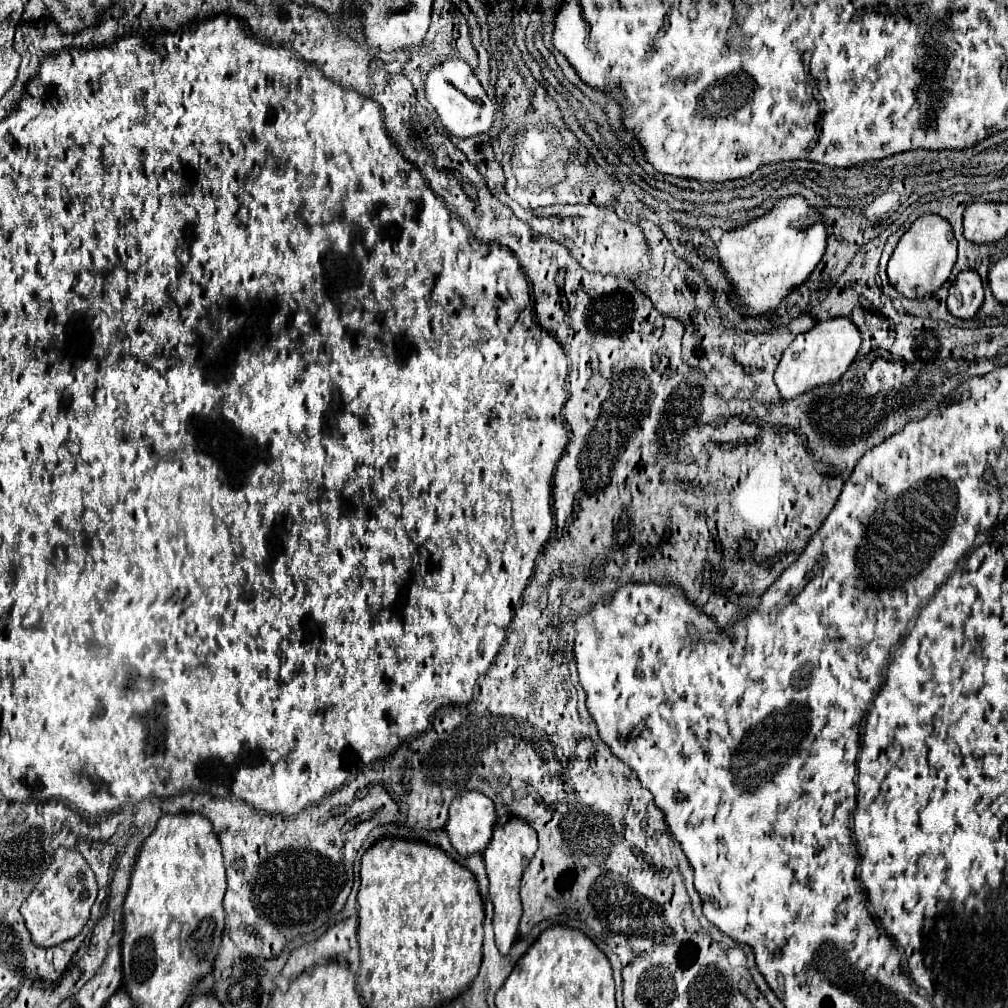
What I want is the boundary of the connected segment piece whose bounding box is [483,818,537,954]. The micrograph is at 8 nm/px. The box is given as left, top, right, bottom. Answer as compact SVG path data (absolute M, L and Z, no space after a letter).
M509 818L505 824L497 824L493 830L493 838L485 850L485 866L489 876L489 898L495 906L493 916L493 932L495 944L501 954L509 954L513 942L519 936L519 920L521 920L521 900L519 900L519 882L525 870L525 864L531 862L537 850L537 832L523 818Z

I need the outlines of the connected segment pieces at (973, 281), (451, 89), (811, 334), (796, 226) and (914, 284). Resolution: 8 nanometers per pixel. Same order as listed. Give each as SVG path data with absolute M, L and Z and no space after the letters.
M971 270L961 272L949 288L949 298L947 298L949 312L957 318L969 320L977 314L981 304L983 304L983 284L979 274Z
M443 62L441 66L433 68L433 72L427 74L425 80L425 94L437 110L443 126L459 138L487 134L495 126L497 108L487 98L487 92L483 90L483 86L465 62Z
M833 318L827 322L817 322L809 332L799 334L783 352L783 358L775 370L775 384L781 392L781 398L793 400L807 390L837 382L855 360L859 346L861 336L851 320Z
M787 196L763 214L735 230L723 234L717 244L721 266L731 282L731 300L745 304L751 316L775 308L793 288L801 286L827 248L827 226L819 208L807 204L803 196Z
M925 214L913 222L913 226L903 234L897 248L891 254L887 264L887 276L891 286L907 298L923 298L937 292L949 278L953 264L957 260L957 240L953 236L951 224L937 216Z

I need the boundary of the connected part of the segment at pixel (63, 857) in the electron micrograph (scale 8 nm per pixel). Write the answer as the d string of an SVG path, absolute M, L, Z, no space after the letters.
M59 848L53 856L51 866L37 882L29 898L21 906L21 916L31 932L31 940L39 948L55 948L77 934L81 934L83 926L89 920L91 906L97 900L97 880L89 864L75 850Z

